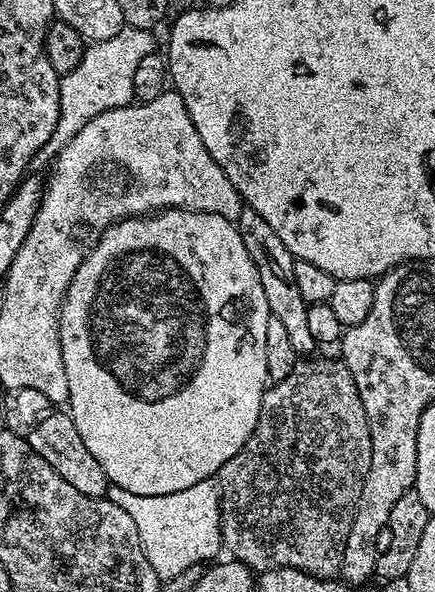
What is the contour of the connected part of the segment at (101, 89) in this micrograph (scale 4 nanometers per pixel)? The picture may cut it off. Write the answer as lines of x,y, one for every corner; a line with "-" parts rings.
127,25
115,39
109,40
102,52
93,56
92,62
73,76
74,84
65,96
65,115
59,140
78,139
89,134
99,123
109,117
118,117
135,106
134,95
139,94
136,81
136,65
140,65
140,53
151,46
152,39
142,25

